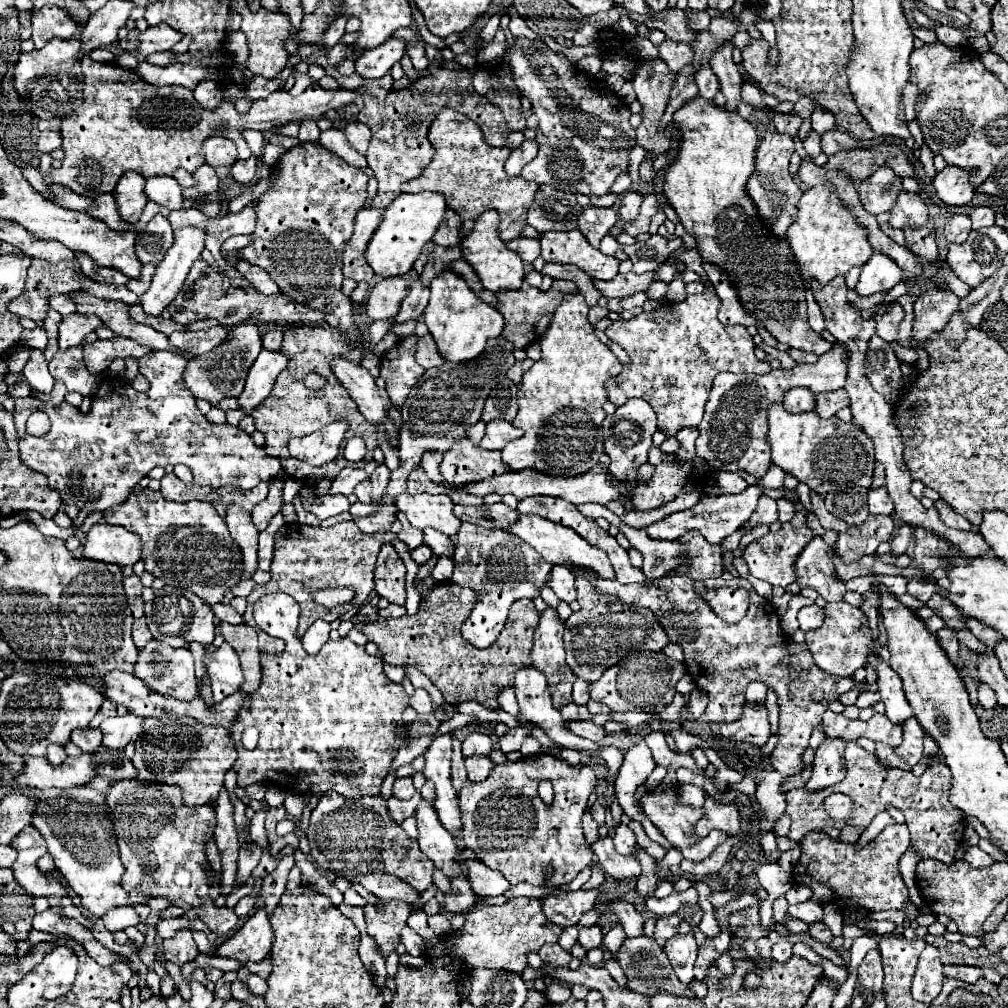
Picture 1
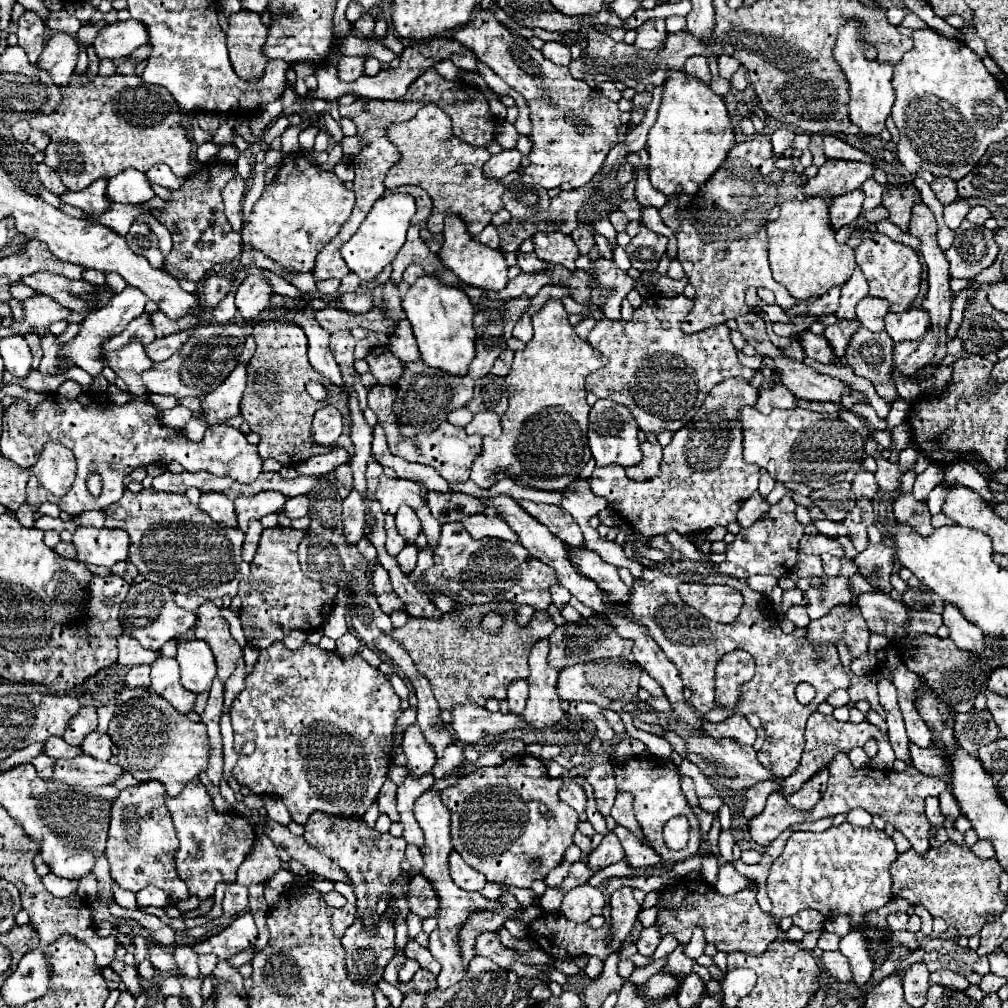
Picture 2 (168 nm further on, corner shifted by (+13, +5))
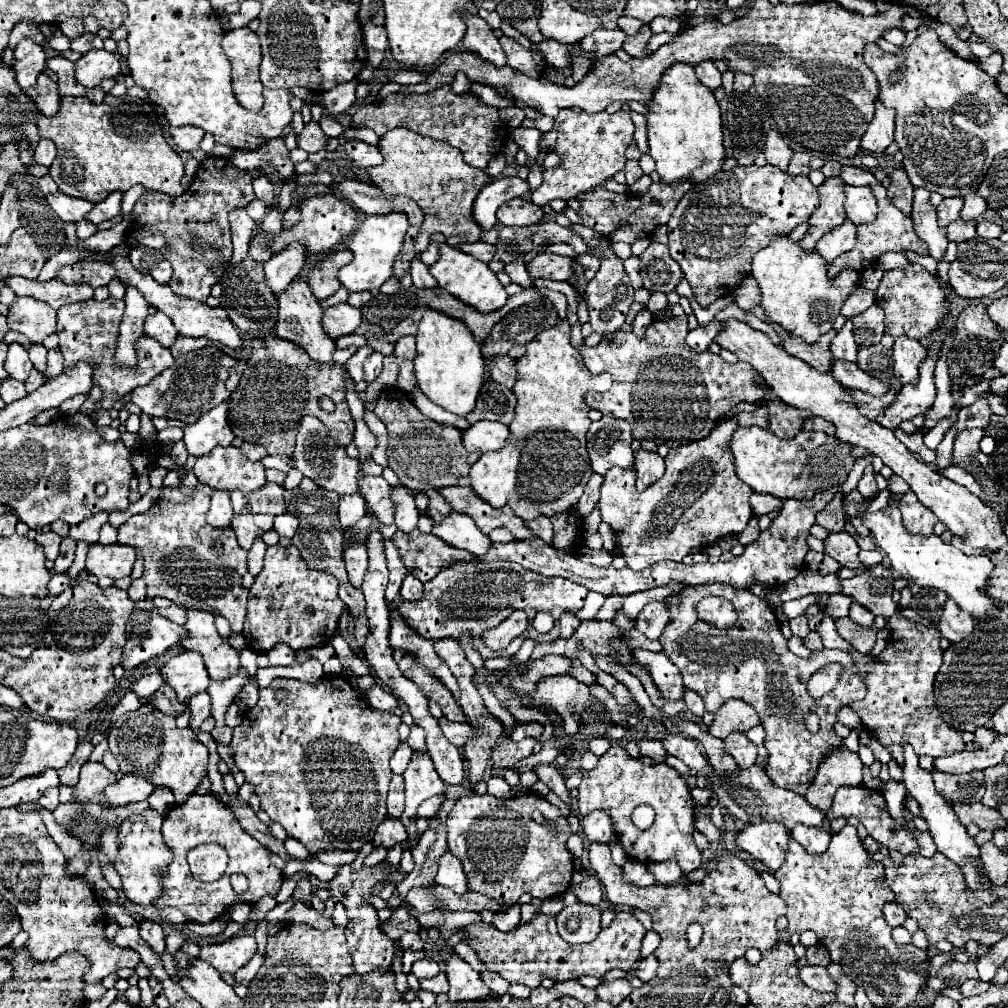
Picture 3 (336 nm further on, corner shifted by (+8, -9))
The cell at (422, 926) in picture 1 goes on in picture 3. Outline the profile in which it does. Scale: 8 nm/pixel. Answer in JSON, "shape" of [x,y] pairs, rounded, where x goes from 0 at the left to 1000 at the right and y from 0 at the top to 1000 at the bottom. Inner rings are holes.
{"shape":[[[439,964],[434,966],[434,968],[428,970],[428,972],[418,972],[418,980],[420,980],[420,982],[426,982],[426,984],[430,984],[430,986],[443,986],[443,982],[445,982],[443,970],[441,970]]]}

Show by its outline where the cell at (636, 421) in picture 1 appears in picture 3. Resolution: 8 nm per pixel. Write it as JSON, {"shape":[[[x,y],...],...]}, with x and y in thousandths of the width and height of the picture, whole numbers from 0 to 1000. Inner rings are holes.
{"shape":[[[598,413],[588,419],[582,429],[582,448],[586,466],[600,472],[608,462],[628,462],[630,452],[626,446],[626,423],[620,417]]]}

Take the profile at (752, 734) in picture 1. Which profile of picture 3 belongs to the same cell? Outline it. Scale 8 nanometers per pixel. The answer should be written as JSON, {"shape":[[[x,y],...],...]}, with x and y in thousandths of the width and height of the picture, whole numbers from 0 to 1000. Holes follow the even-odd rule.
{"shape":[[[723,728],[719,732],[719,744],[725,746],[733,762],[745,762],[751,752],[751,742],[741,734],[739,728]]]}

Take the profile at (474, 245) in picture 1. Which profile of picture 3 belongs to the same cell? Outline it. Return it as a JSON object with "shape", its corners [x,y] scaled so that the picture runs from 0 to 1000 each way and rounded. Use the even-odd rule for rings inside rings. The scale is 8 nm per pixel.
{"shape":[[[439,242],[436,246],[436,258],[430,264],[426,264],[426,270],[439,288],[443,288],[445,292],[449,292],[457,300],[461,300],[463,304],[469,304],[471,308],[475,308],[479,312],[495,308],[503,300],[503,290],[501,290],[499,282],[493,278],[493,274],[485,268],[485,264],[475,260],[473,256],[459,252],[457,248],[449,246],[445,242]]]}

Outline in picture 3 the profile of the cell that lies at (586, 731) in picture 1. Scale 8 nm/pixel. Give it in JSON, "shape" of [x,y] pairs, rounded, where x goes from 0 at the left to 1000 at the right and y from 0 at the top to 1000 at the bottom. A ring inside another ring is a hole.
{"shape":[[[438,712],[436,714],[436,720],[438,720],[438,724],[439,724],[439,730],[445,734],[445,736],[449,736],[449,740],[453,740],[453,742],[457,742],[457,740],[461,740],[461,736],[465,734],[465,732],[471,732],[471,730],[475,730],[475,726],[477,724],[473,724],[473,722],[469,722],[467,718],[463,718],[463,716],[445,716],[443,712]]]}

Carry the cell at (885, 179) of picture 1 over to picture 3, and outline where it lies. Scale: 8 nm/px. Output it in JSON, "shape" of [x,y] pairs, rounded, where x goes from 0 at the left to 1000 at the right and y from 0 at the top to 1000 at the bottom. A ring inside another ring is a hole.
{"shape":[[[838,220],[832,226],[820,230],[809,244],[811,252],[824,262],[830,254],[834,254],[836,250],[842,250],[848,244],[848,222],[846,220]]]}

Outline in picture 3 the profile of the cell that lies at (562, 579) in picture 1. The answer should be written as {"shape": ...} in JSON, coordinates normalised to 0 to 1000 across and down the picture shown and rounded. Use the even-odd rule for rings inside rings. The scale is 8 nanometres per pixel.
{"shape":[[[559,609],[559,613],[555,615],[555,621],[557,621],[557,631],[559,633],[566,633],[568,629],[570,629],[570,625],[574,623],[574,615],[572,615],[572,611],[568,611],[568,609]]]}

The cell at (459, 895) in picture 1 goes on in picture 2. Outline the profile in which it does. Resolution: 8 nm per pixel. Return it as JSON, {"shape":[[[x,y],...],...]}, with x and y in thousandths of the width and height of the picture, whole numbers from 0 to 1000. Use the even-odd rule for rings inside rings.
{"shape":[[[413,867],[409,873],[407,885],[405,885],[405,899],[407,905],[415,907],[419,913],[425,909],[433,909],[435,905],[435,887],[431,885],[431,879],[427,877],[427,873],[423,873],[419,867]]]}

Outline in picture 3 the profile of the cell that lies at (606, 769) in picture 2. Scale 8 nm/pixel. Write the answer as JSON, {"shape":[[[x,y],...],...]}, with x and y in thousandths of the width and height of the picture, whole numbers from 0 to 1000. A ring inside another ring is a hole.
{"shape":[[[590,804],[588,808],[578,812],[578,827],[584,835],[606,837],[612,833],[606,812],[598,804]]]}

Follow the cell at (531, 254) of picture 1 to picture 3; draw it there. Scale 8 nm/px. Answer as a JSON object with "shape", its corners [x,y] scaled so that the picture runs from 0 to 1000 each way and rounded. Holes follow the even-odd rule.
{"shape":[[[473,240],[473,242],[459,242],[459,244],[455,244],[461,252],[467,252],[467,254],[471,254],[473,258],[477,258],[477,260],[485,260],[487,256],[489,256],[489,252],[491,252],[491,244],[487,244],[487,242],[481,242],[481,240]]]}

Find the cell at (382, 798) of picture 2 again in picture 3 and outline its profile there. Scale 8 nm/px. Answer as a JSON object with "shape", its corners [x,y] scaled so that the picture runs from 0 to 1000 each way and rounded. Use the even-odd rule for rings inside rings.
{"shape":[[[382,813],[374,825],[372,825],[372,831],[370,831],[370,839],[380,839],[380,841],[390,841],[392,837],[398,837],[400,833],[404,831],[404,825],[402,825],[402,819],[398,817],[398,813]]]}

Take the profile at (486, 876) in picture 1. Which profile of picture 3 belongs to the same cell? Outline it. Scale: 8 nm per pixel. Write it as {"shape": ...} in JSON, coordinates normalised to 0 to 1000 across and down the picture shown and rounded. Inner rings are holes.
{"shape":[[[445,843],[436,851],[436,865],[432,869],[432,877],[447,881],[453,887],[463,885],[463,871],[455,851],[451,851]]]}

